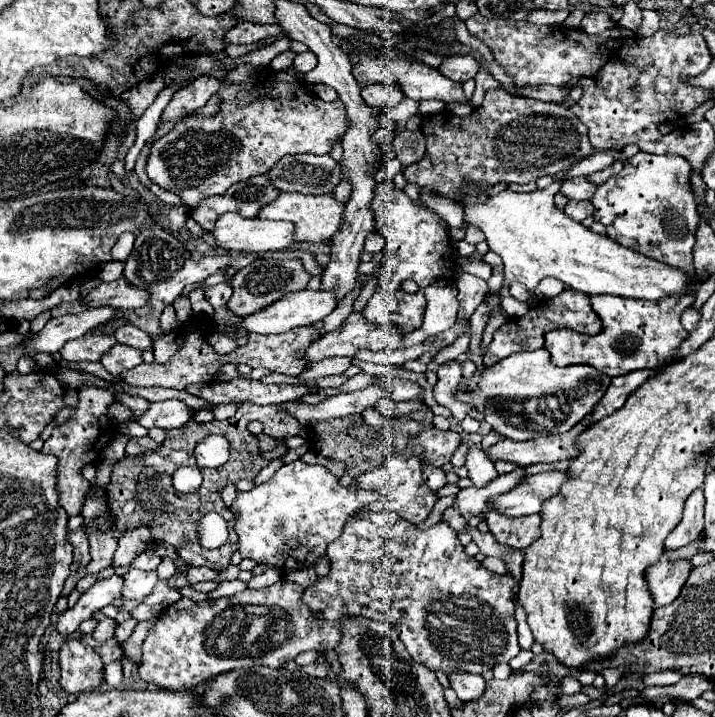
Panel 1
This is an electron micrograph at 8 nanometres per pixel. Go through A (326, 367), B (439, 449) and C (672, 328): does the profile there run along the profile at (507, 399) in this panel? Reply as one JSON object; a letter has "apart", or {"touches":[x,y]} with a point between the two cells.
{"A":"apart","B":"apart","C":{"touches":[575,364]}}

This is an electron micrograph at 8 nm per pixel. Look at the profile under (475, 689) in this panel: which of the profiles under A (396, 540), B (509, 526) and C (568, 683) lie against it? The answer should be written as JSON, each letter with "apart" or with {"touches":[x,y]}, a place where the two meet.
{"A":{"touches":[464,672]},"B":"apart","C":"apart"}

